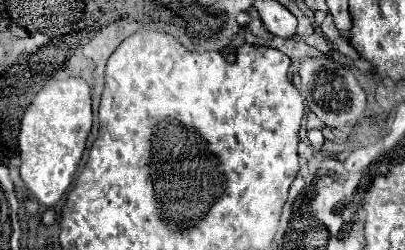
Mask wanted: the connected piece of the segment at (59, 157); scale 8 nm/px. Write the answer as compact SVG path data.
M69 77L45 85L35 95L33 103L27 107L19 133L21 179L41 205L45 207L57 205L71 187L91 127L93 127L91 87L81 77Z

